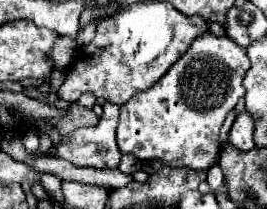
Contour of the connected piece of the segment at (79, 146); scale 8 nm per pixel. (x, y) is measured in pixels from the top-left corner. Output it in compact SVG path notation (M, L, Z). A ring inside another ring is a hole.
M106 102L104 115L96 127L82 127L82 131L74 131L74 135L66 135L66 139L56 145L50 155L66 159L76 167L94 167L94 169L118 169L122 153L116 145L116 125L120 107Z

